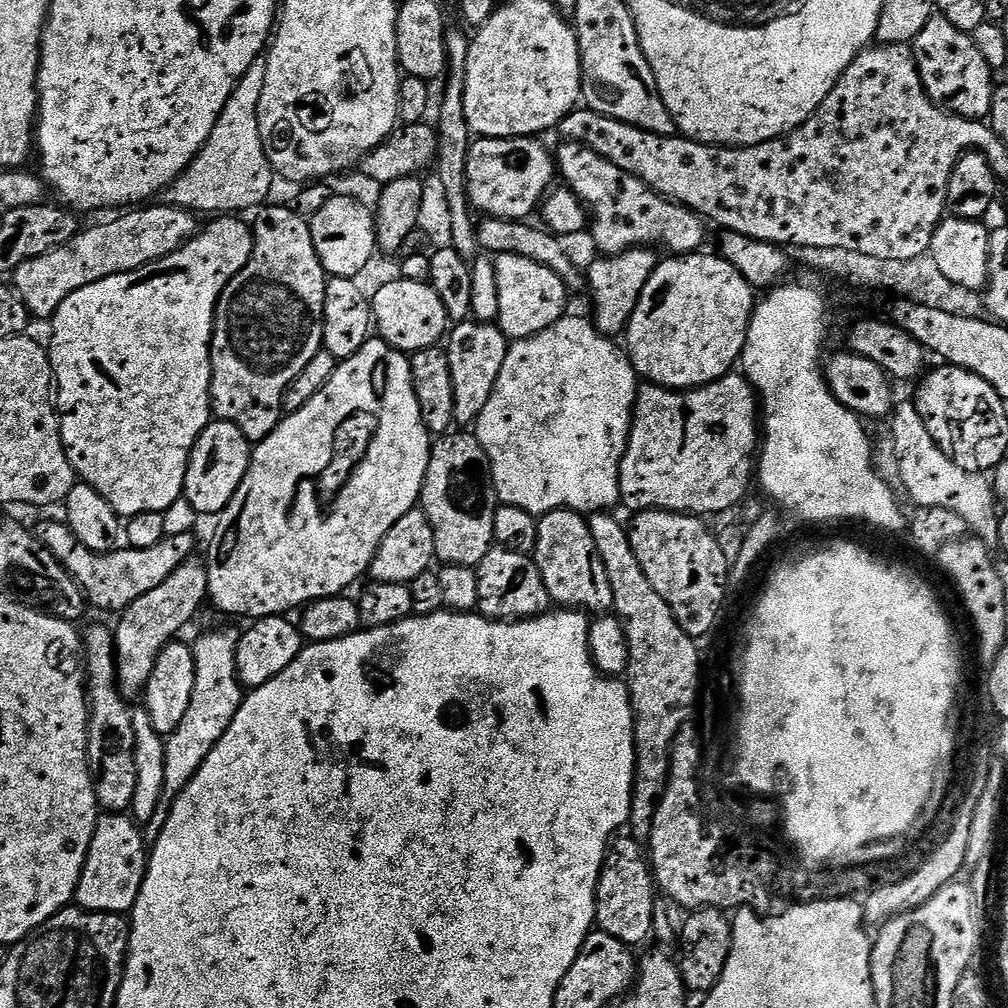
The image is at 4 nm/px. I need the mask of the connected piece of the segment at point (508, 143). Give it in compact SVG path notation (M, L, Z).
M516 136L512 140L473 139L472 149L468 152L466 178L468 179L468 198L477 213L485 217L497 216L503 220L527 221L528 216L539 209L558 176L558 169L553 153L543 144L543 139L531 136Z

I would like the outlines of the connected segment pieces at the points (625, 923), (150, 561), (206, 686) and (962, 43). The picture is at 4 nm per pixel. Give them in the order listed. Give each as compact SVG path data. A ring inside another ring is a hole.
M628 834L617 835L608 846L596 887L596 924L599 931L610 934L629 946L642 943L652 932L656 896L658 897L658 892L654 887L650 860L641 841L632 839Z
M48 520L38 528L41 542L76 580L76 584L84 591L87 603L91 607L93 604L96 608L109 608L113 614L123 612L135 600L142 598L142 594L150 594L154 586L162 586L162 582L166 582L166 578L170 578L170 574L174 574L182 562L193 559L195 553L192 552L196 548L192 532L164 536L158 546L149 548L120 546L110 552L95 552L74 538L67 523L57 520Z
M239 631L208 632L197 644L191 645L197 677L190 706L178 728L167 737L165 743L165 797L175 798L190 782L190 778L198 774L202 762L208 757L210 750L214 750L218 738L226 734L230 722L234 722L234 714L238 714L246 695L236 677L236 651L240 638Z
M937 14L930 18L930 22L926 22L922 34L918 34L910 47L916 56L924 88L939 108L971 120L987 117L994 87L994 73L990 66L986 66L982 53L978 46L974 46L969 33L958 30L954 22Z

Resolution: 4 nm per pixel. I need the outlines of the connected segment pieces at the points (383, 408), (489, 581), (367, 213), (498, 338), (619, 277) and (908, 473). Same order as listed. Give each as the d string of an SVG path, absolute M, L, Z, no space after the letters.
M369 338L362 346L362 350L358 350L358 354L351 356L349 360L341 360L336 365L334 374L330 378L330 382L326 382L326 386L318 394L314 394L314 398L310 398L310 402L306 402L306 406L302 406L302 410L297 412L287 413L281 419L280 425L277 426L266 439L259 441L253 447L252 460L248 464L246 474L242 478L242 482L238 486L238 490L234 494L234 498L230 498L230 502L225 506L224 511L220 513L218 519L215 521L216 533L212 536L212 545L208 548L208 556L206 555L206 563L208 566L208 600L220 612L225 612L228 616L249 616L249 621L255 622L266 618L267 616L282 616L291 613L291 608L295 610L303 609L305 606L312 603L313 600L321 600L322 598L330 598L331 596L339 596L348 587L359 578L360 575L367 573L372 566L372 559L378 550L378 546L382 542L382 538L386 538L386 534L390 530L390 526L394 526L394 522L398 522L398 518L402 518L402 514L406 514L410 509L417 507L420 499L420 491L424 485L426 478L426 470L430 462L430 454L432 453L432 446L434 440L430 435L428 427L422 422L422 410L418 406L418 398L414 390L414 382L412 381L412 361L403 352L399 352L394 346L390 346L384 340L379 338Z
M493 546L475 569L478 578L476 608L479 615L488 620L529 620L532 616L542 616L549 611L548 591L535 559L529 553Z
M333 194L330 202L322 206L322 210L310 217L310 223L314 250L329 277L359 277L359 272L371 262L372 255L377 255L376 217L373 209L369 205L367 208L362 201L355 200L352 196Z
M475 318L457 323L447 333L446 351L452 375L452 419L457 425L475 425L486 402L490 402L490 394L494 394L494 382L498 382L498 374L502 374L502 362L506 362L509 343L508 337L495 323Z
M651 247L631 248L629 252L623 252L621 256L601 255L586 268L586 288L592 291L592 313L597 330L603 336L613 338L619 337L627 329L630 318L634 314L634 306L638 306L638 298L650 282L650 274L654 274L658 263L658 256L655 256Z
M901 399L893 408L890 417L892 423L892 442L894 460L900 480L919 507L948 508L959 514L968 524L969 531L980 539L991 552L1000 549L1000 514L998 501L992 489L991 479L981 472L966 471L944 454L943 450L930 436L924 422L911 399Z

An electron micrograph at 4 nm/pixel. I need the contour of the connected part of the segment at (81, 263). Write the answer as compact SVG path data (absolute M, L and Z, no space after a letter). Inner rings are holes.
M156 203L133 207L120 214L125 216L117 220L108 220L93 228L85 227L74 238L70 238L70 242L38 258L22 262L22 266L18 266L14 273L14 287L29 313L33 317L51 318L56 315L58 306L62 306L62 302L74 294L74 290L82 290L82 286L102 282L102 278L107 276L133 272L155 260L166 258L196 235L197 213L189 212L186 208L176 208L173 204Z

